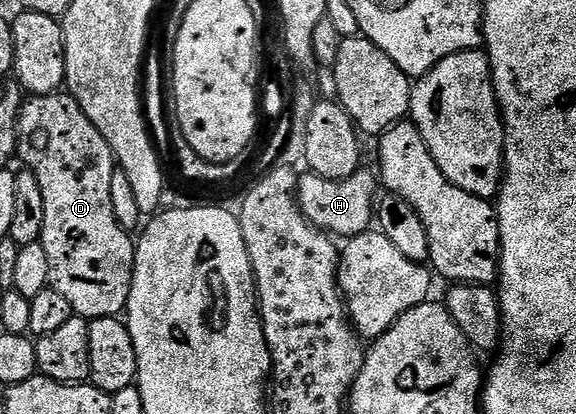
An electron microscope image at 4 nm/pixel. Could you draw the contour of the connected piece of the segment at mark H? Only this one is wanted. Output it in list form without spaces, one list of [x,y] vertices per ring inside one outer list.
[[[360,166],[352,176],[340,180],[321,178],[316,172],[307,170],[299,178],[299,209],[309,223],[317,225],[323,232],[330,232],[335,238],[350,238],[372,227],[373,197],[380,188],[378,175],[372,169],[370,172],[367,166]]]

